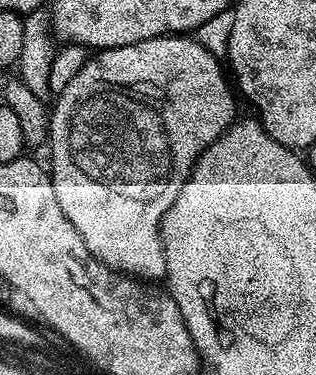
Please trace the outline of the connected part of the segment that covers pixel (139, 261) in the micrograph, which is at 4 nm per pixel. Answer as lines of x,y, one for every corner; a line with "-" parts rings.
189,35
157,36
151,40
136,42
132,46
103,48
95,51
82,65
76,78
72,78
72,82
68,82
68,86
64,86
64,90
57,93
55,100
58,101
55,102
54,113
50,116
50,164
48,163
50,178
54,181
56,190
56,202
60,202
60,210
64,210
68,222
72,222
72,226
76,226
80,238
84,238
84,246
88,246
88,250
100,263
106,264
116,272
133,276
143,282
158,282
166,275
166,259
162,249
164,214
168,214
168,210
172,210
172,202
176,202
176,198
182,192
182,188
186,185
186,180
190,177
190,172
203,150
212,146
212,142
220,139
236,119
236,113
234,113
236,92
224,68
224,73
222,73
222,68
218,64
221,64
219,57
204,50
204,46

